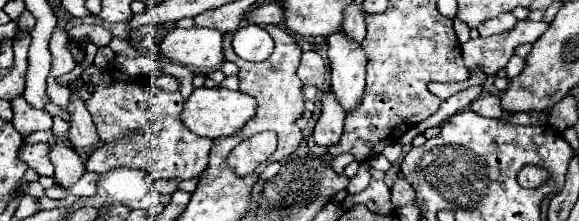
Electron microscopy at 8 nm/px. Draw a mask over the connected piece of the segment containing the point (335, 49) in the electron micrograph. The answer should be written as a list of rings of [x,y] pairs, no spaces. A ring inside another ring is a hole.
[[[343,29],[327,35],[327,55],[331,65],[331,89],[345,113],[357,107],[365,89],[367,55],[359,43],[349,39]]]

